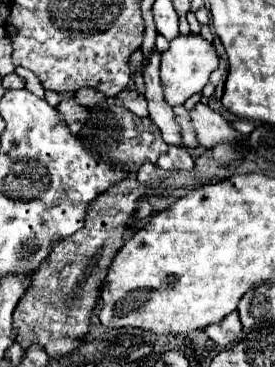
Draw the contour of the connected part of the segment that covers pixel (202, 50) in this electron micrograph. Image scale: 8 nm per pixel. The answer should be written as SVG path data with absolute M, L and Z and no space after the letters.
M200 33L178 35L170 41L170 47L162 53L160 61L160 79L164 87L164 99L168 105L184 105L188 97L200 93L208 83L210 73L218 67L218 53L210 41L206 41Z

